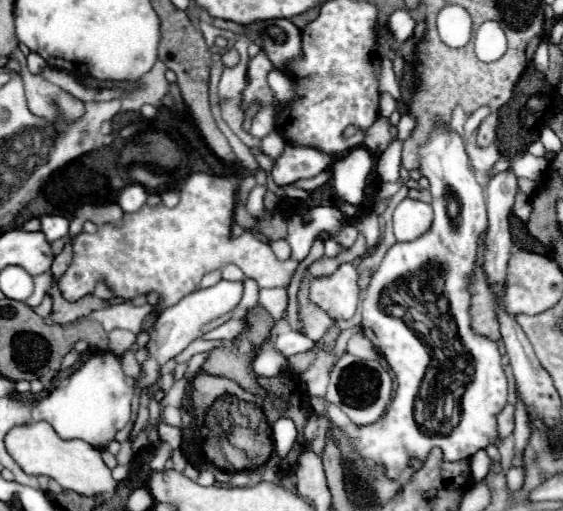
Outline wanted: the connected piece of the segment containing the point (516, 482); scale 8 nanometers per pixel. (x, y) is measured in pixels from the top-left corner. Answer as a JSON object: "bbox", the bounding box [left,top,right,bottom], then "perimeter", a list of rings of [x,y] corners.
{"bbox":[506,467,524,493],"perimeter":[[[512,467],[512,469],[508,471],[506,479],[508,479],[508,489],[510,489],[512,493],[520,491],[520,487],[522,487],[522,483],[524,483],[524,469],[520,469],[520,467]]]}

